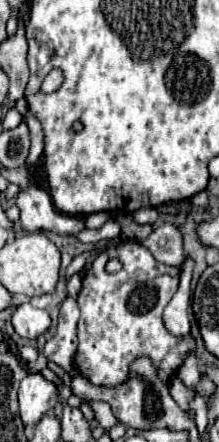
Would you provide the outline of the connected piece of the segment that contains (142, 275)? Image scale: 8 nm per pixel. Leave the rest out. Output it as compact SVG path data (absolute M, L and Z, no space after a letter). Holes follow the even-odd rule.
M122 241L118 247L100 253L90 271L82 277L82 291L78 295L82 317L78 321L80 343L76 365L80 375L94 385L116 387L126 381L128 365L136 357L148 355L158 365L160 377L170 381L184 359L196 351L192 337L174 337L162 321L162 311L178 291L178 281L178 267L158 263L152 253L138 243ZM110 257L118 257L122 261L122 271L112 275L104 271Z

